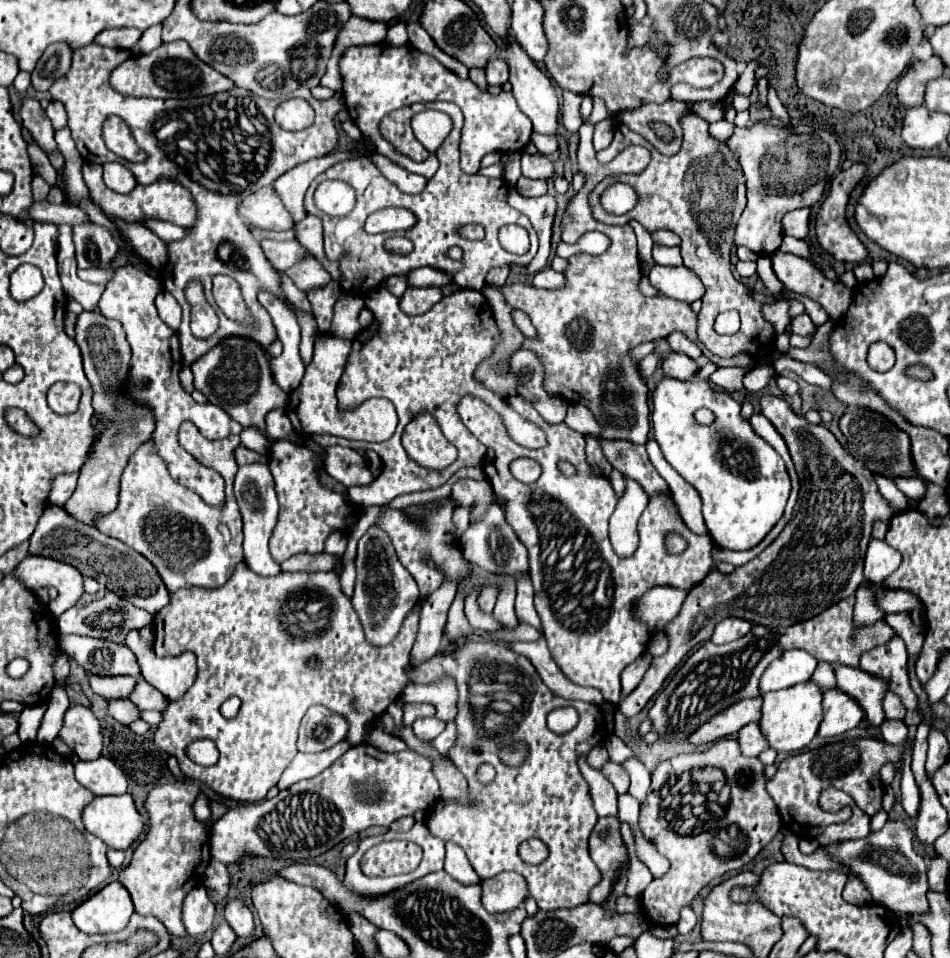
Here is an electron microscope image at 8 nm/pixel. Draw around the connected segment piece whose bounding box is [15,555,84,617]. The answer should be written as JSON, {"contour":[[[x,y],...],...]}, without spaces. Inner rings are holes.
{"contour":[[[27,556],[15,570],[15,575],[30,591],[40,587],[54,587],[58,599],[50,603],[52,617],[60,617],[66,609],[74,607],[84,595],[84,577],[72,565],[50,561],[46,557]]]}

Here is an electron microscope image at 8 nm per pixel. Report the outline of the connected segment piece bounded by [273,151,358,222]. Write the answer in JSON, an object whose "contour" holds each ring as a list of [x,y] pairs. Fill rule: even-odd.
{"contour":[[[336,151],[336,153],[324,155],[320,159],[310,159],[306,163],[300,163],[298,167],[286,171],[284,175],[280,175],[274,181],[275,191],[279,194],[285,208],[290,212],[295,222],[306,217],[306,213],[304,213],[304,193],[306,193],[308,185],[312,183],[312,179],[316,175],[320,175],[322,171],[326,171],[330,165],[344,161],[344,159],[350,159],[350,157],[358,157],[358,155],[352,155],[348,151]]]}

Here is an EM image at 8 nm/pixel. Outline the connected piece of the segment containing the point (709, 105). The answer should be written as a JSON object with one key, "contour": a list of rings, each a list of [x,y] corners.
{"contour":[[[724,100],[719,101],[718,103],[702,101],[700,103],[694,103],[694,105],[692,105],[692,110],[704,120],[712,123],[724,118],[724,105],[726,105]]]}

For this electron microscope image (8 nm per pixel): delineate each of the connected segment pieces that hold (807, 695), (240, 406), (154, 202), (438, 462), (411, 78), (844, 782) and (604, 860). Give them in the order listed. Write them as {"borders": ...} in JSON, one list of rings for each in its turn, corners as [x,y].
{"borders":[[[[810,681],[780,689],[764,695],[760,731],[768,745],[778,753],[796,753],[804,749],[816,735],[818,725],[822,721],[822,691],[818,685],[810,685]]],[[[226,337],[192,365],[194,387],[202,391],[210,403],[222,407],[240,425],[258,425],[264,431],[264,417],[272,409],[286,407],[288,395],[278,387],[270,369],[268,353],[252,339]]],[[[84,163],[82,165],[82,175],[84,175],[84,181],[86,181],[88,189],[90,189],[92,199],[104,209],[106,215],[122,217],[124,221],[130,221],[130,223],[142,223],[146,217],[170,221],[170,223],[176,223],[180,227],[190,227],[194,223],[196,209],[194,209],[194,201],[192,201],[190,193],[186,193],[186,189],[182,189],[182,185],[178,185],[178,183],[174,183],[170,179],[160,179],[160,181],[148,185],[148,187],[136,185],[136,189],[132,193],[128,193],[126,197],[118,197],[118,193],[110,191],[104,185],[104,181],[102,181],[102,165]]],[[[422,413],[406,425],[402,445],[408,457],[426,469],[440,471],[456,461],[454,445],[442,435],[438,423],[428,413]]],[[[388,43],[378,45],[354,45],[344,51],[340,57],[340,75],[342,75],[342,93],[352,121],[360,127],[362,135],[370,139],[376,153],[388,157],[402,169],[410,173],[424,175],[424,161],[416,163],[408,157],[400,157],[380,135],[378,123],[384,115],[402,109],[412,103],[428,101],[450,101],[456,103],[464,113],[464,127],[460,141],[460,168],[464,173],[476,173],[480,169],[480,159],[490,151],[522,151],[530,141],[532,121],[520,111],[512,93],[490,95],[482,91],[470,79],[460,79],[456,73],[446,69],[432,55],[420,53],[412,45],[392,47]]],[[[846,739],[820,747],[818,751],[806,751],[786,757],[776,775],[768,781],[768,793],[774,799],[782,823],[798,837],[816,837],[826,827],[826,811],[820,807],[820,793],[828,787],[848,793],[856,805],[866,813],[874,815],[882,807],[882,781],[880,767],[884,763],[898,763],[902,755],[900,745],[888,745],[884,739]]],[[[598,819],[590,833],[590,845],[588,845],[590,857],[596,863],[596,867],[602,873],[600,883],[590,891],[588,901],[590,903],[602,903],[606,901],[606,893],[610,893],[610,885],[614,877],[626,867],[628,857],[624,843],[620,841],[620,821],[618,819]]]]}

